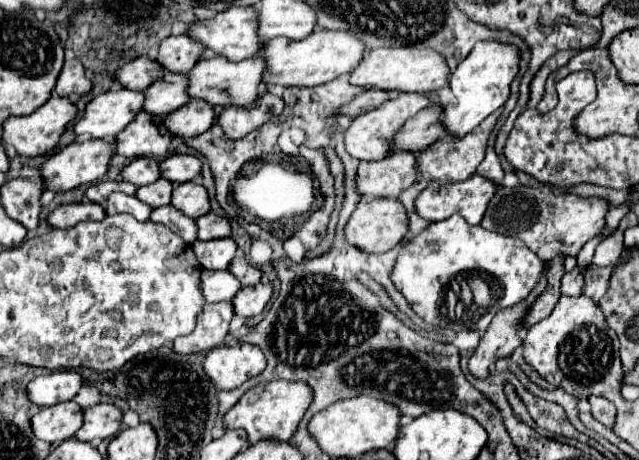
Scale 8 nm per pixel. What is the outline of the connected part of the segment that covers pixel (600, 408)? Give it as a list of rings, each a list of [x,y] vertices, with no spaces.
[[[590,396],[588,398],[590,406],[592,406],[592,416],[602,422],[608,428],[614,428],[614,420],[616,420],[616,408],[610,400],[600,398],[600,396]]]

